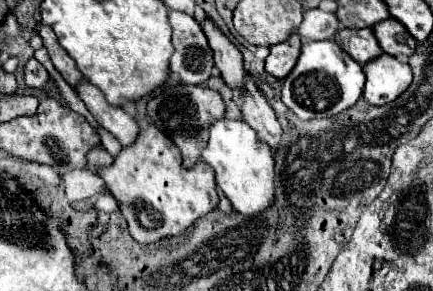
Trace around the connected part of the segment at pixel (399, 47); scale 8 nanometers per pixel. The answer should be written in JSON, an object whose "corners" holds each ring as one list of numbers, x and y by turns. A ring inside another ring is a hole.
{"corners":[[388,17,386,21,374,25,372,29,374,29,374,35,376,35,380,47,384,49,384,53,404,59,416,51,416,39,396,19]]}

